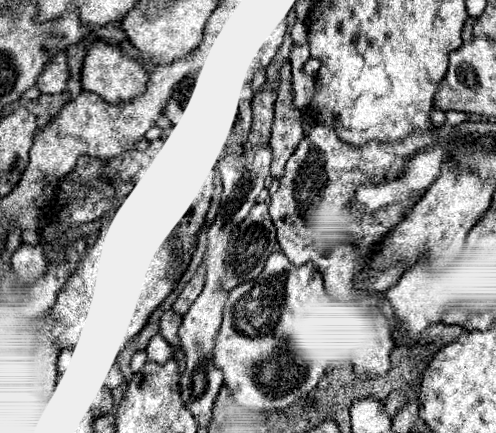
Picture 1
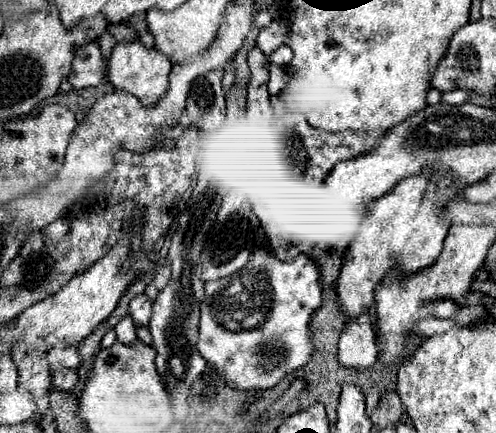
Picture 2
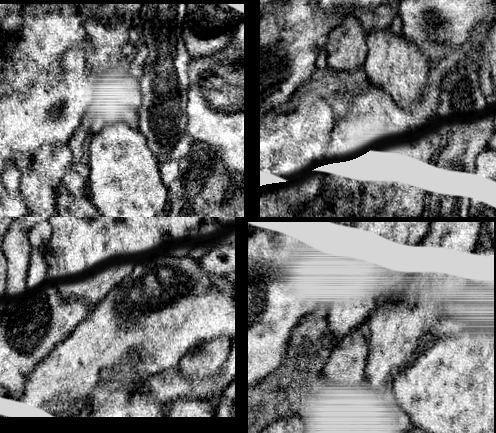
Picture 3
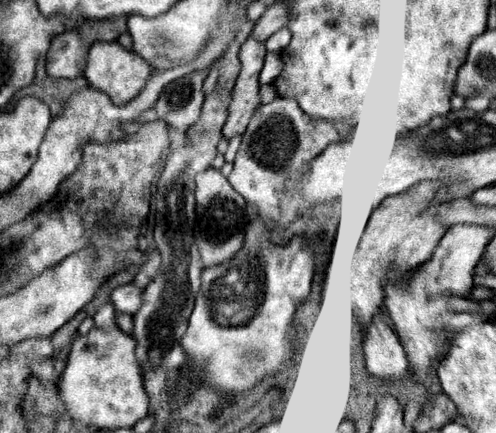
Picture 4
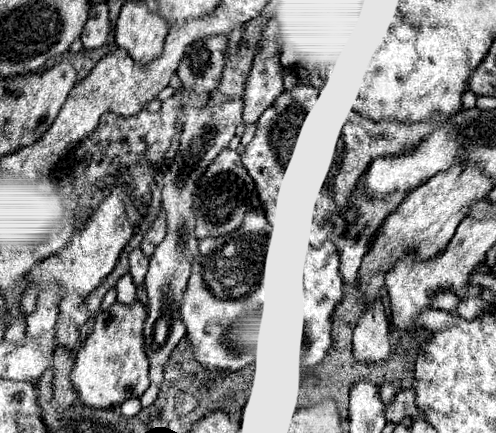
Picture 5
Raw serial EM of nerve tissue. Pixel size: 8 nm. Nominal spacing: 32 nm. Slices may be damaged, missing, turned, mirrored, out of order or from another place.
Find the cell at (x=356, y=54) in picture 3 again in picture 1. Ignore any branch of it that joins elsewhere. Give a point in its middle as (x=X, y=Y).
(x=52, y=82)

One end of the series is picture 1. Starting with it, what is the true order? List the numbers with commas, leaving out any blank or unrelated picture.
1, 5, 2, 4, 3

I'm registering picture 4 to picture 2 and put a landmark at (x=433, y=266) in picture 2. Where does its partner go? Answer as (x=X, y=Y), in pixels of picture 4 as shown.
(x=431, y=262)

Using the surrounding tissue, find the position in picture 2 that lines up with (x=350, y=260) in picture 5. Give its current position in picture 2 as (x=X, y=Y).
(x=327, y=272)

